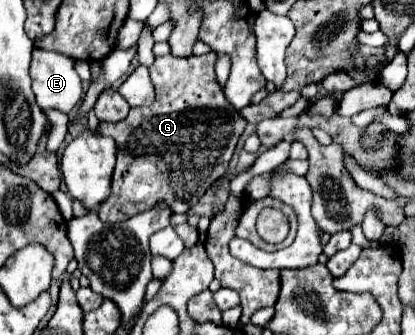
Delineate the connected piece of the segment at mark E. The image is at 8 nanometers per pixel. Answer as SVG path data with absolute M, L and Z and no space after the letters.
M32 51L32 91L42 109L70 113L82 99L82 83L74 69L74 59L58 51Z

